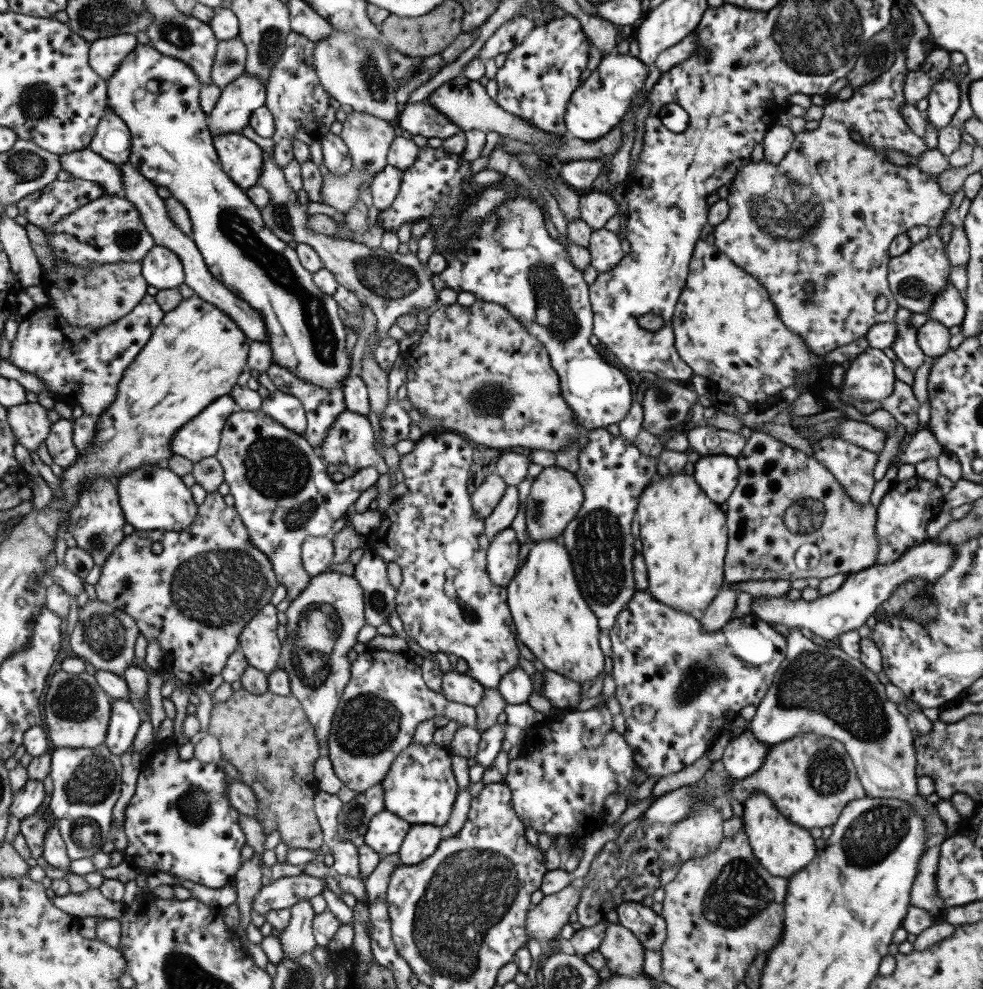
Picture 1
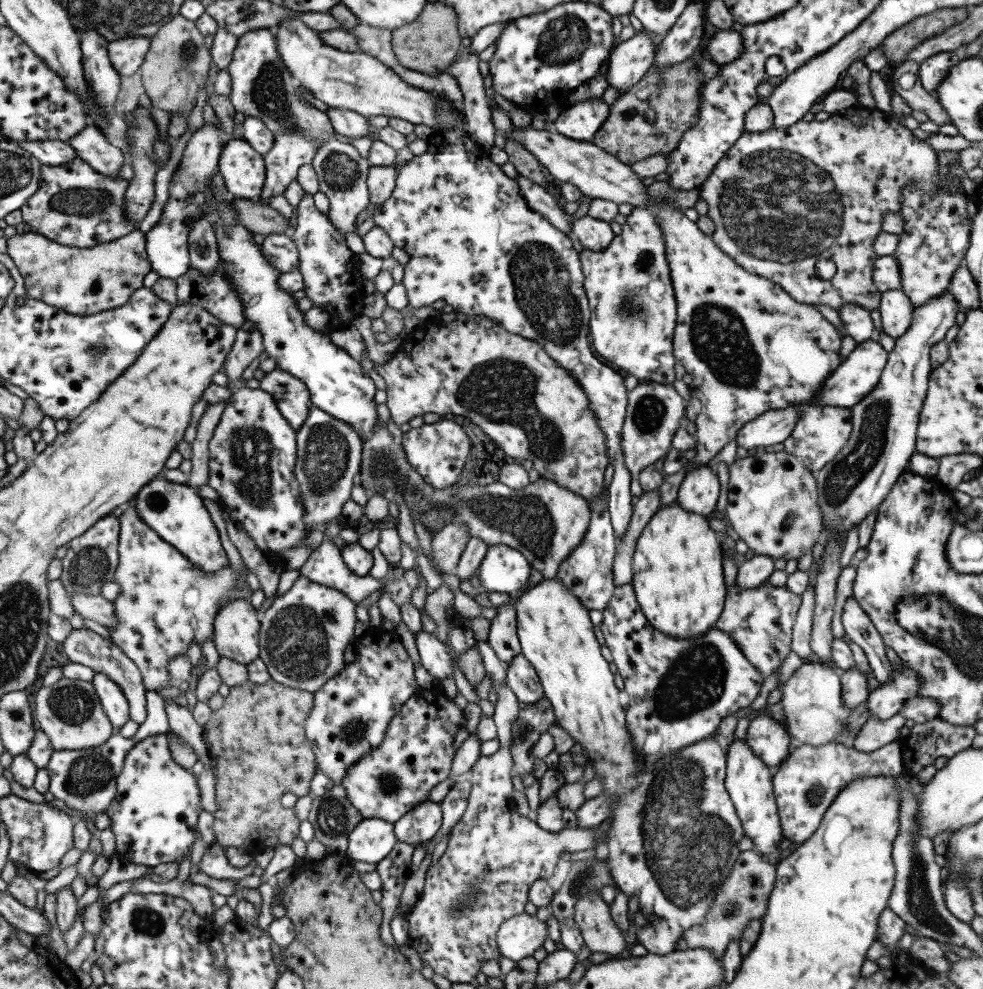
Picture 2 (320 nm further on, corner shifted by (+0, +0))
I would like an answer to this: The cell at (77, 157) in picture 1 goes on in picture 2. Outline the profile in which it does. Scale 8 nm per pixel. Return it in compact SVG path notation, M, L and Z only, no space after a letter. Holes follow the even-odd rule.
M58 140L16 141L16 143L35 157L41 165L59 166L77 157L67 142Z

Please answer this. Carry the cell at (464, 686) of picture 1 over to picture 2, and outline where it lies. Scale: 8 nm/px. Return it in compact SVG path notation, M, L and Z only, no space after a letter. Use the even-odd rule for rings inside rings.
M423 629L414 634L414 642L420 665L434 679L435 683L445 680L447 676L453 678L453 666L445 651L445 644L439 642L433 633Z

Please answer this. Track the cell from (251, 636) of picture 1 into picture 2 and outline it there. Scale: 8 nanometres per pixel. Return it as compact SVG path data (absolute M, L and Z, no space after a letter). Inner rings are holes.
M247 599L225 603L212 622L212 642L219 657L246 665L258 657L259 616Z

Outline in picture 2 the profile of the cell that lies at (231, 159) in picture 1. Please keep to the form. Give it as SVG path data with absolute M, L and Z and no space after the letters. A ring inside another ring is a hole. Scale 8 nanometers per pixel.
M242 138L225 142L217 167L229 197L249 200L259 198L264 183L263 156Z

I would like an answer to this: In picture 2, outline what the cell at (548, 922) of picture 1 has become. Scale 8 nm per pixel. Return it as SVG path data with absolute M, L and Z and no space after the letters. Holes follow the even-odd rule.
M525 912L505 920L497 927L497 934L495 934L495 945L497 945L499 955L512 960L514 963L521 960L521 958L533 957L533 953L544 944L547 936L545 928L545 922L539 922L535 916L529 916Z

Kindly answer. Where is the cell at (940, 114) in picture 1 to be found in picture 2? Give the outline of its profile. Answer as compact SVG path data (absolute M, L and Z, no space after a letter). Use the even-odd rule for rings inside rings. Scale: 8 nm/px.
M941 52L923 60L918 65L918 73L921 86L931 95L934 96L934 90L938 82L945 78L950 66L960 61L959 53Z

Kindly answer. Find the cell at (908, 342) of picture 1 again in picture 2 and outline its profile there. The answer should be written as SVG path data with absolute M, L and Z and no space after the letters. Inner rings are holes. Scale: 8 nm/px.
M899 289L886 290L880 294L878 311L881 319L881 331L896 339L909 326L914 306Z

